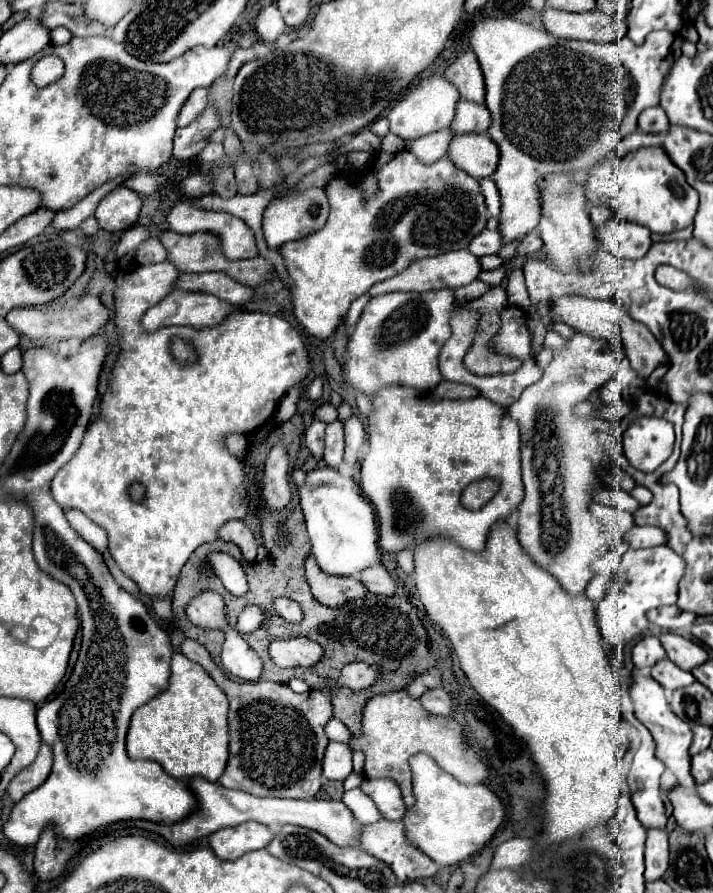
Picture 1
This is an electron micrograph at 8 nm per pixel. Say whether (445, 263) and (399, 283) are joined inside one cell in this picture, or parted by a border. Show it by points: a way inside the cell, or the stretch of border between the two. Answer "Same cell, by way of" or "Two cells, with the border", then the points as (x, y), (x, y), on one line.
Same cell, by way of (422, 277)

